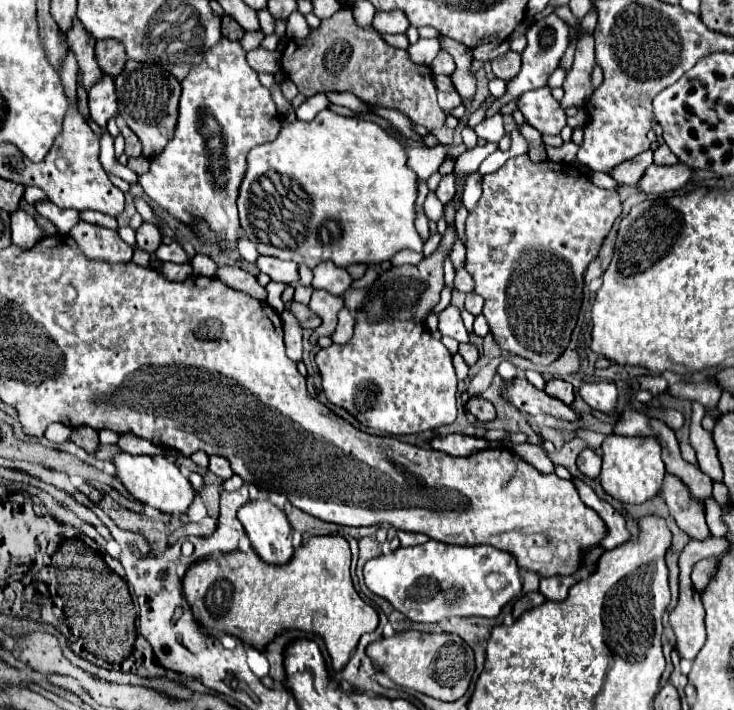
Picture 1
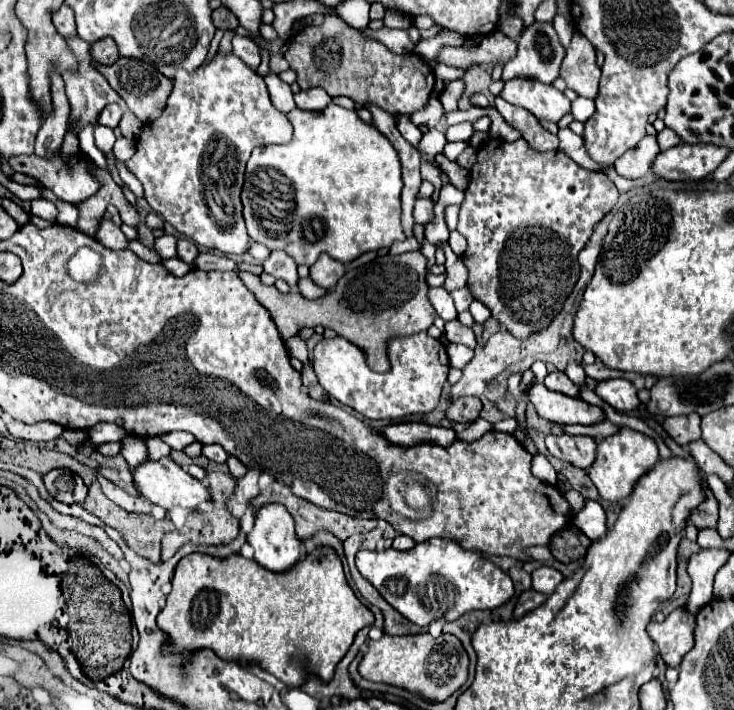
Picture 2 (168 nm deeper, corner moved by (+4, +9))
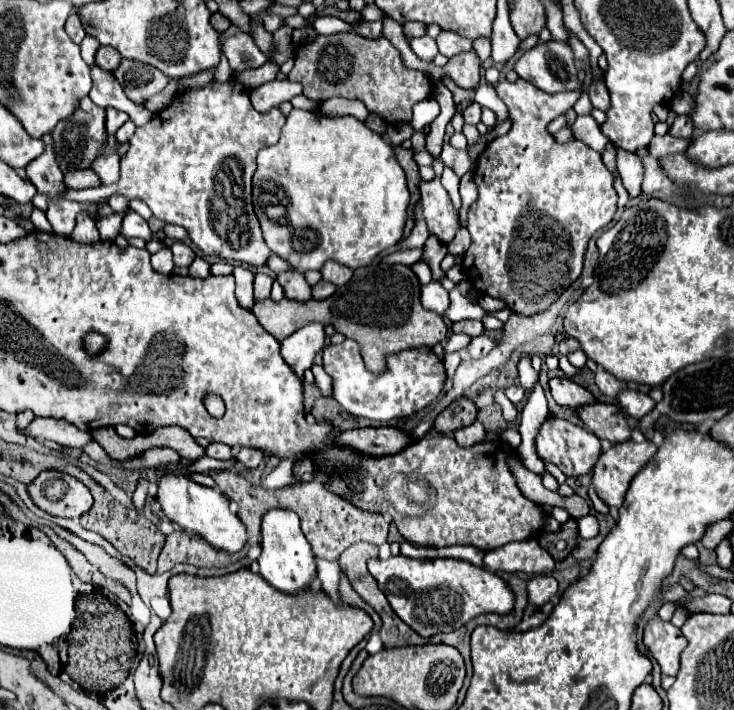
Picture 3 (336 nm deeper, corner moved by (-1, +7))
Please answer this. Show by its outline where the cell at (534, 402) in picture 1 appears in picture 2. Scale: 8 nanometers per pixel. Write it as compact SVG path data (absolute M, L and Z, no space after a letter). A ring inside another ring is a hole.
M533 382L527 388L525 398L535 406L541 418L555 424L595 424L603 420L601 408L595 408L581 398L551 392L539 382Z

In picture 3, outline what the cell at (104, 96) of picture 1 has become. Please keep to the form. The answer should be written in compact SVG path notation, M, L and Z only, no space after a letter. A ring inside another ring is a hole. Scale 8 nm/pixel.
M106 108L106 132L110 136L116 134L116 130L128 120L128 114L120 110L114 110L114 108Z

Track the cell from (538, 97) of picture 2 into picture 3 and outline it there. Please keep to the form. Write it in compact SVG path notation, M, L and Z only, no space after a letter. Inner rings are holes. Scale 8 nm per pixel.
M502 78L496 84L496 90L508 108L512 128L506 136L492 140L476 162L474 182L478 186L478 200L468 210L466 228L472 236L472 244L464 254L462 266L478 292L502 298L512 312L530 316L554 304L558 296L580 278L588 240L594 232L612 222L618 196L612 186L614 178L596 150L580 140L560 144L548 132L548 124L566 114L580 98L580 92L548 94L522 78L516 82Z

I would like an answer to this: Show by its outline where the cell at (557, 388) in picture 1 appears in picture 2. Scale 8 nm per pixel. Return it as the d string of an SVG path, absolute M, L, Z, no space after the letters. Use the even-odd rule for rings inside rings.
M553 372L553 374L547 374L547 378L545 378L545 386L547 386L549 390L561 392L561 394L567 394L567 396L573 396L573 398L579 396L577 386L565 376L565 372Z

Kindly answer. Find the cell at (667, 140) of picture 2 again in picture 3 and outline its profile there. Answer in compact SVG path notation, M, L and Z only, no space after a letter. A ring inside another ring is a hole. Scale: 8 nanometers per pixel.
M676 116L670 134L676 138L692 138L692 118L690 116Z

